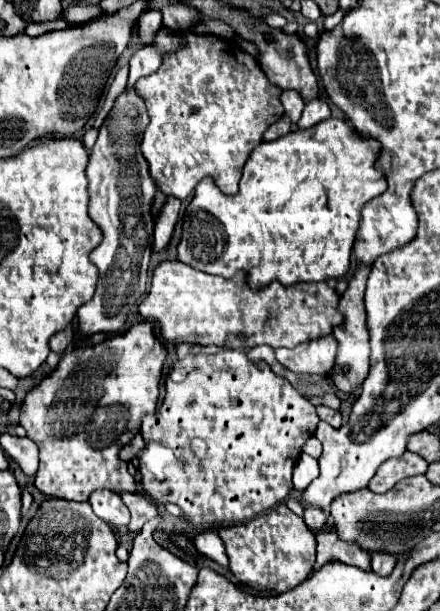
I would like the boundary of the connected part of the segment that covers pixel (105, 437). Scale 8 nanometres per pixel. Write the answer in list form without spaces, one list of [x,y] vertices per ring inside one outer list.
[[[137,323],[123,335],[115,335],[109,341],[89,349],[85,347],[81,361],[89,363],[79,363],[77,359],[77,365],[71,365],[73,357],[67,353],[59,361],[57,369],[27,393],[21,409],[21,427],[39,447],[41,463],[35,475],[35,487],[39,491],[67,501],[87,501],[89,495],[97,489],[109,489],[113,493],[135,493],[135,479],[129,475],[127,463],[119,459],[119,449],[133,439],[133,433],[139,431],[143,415],[155,413],[165,357],[167,351],[155,339],[151,323]]]

